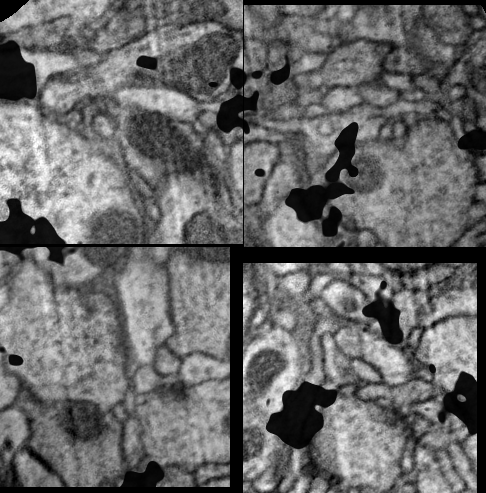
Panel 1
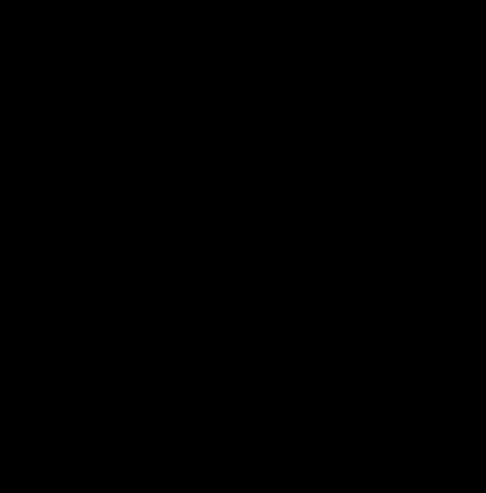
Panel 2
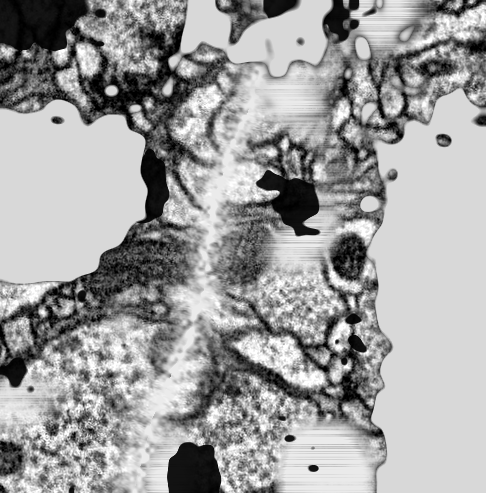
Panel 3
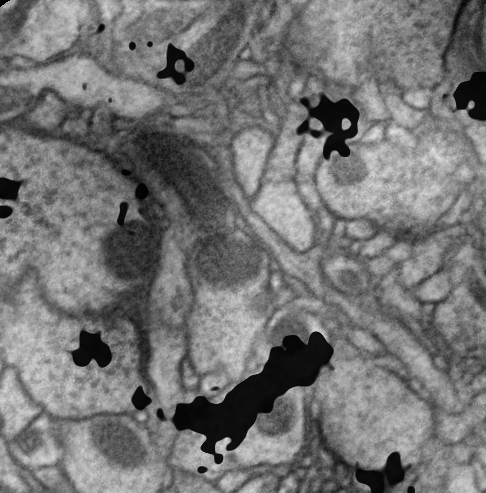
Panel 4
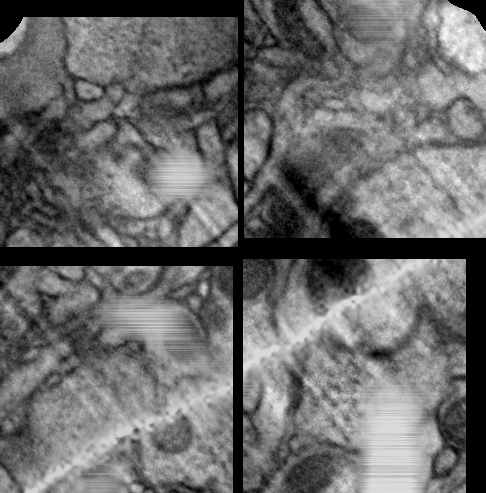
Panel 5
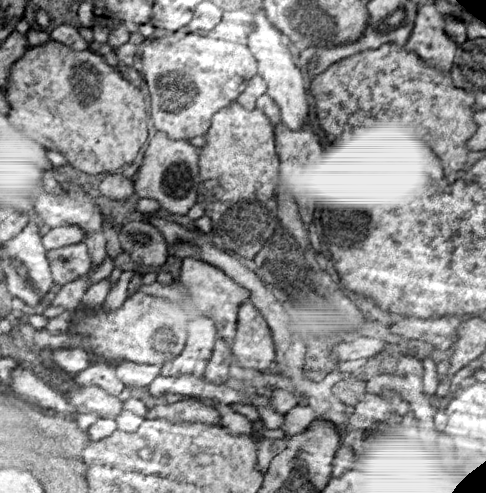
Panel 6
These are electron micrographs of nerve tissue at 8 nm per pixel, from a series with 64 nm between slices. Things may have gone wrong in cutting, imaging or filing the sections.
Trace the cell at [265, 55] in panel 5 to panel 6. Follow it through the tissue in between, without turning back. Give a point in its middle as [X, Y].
[296, 420]

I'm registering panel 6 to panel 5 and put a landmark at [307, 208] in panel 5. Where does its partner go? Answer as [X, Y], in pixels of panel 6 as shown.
[302, 265]

